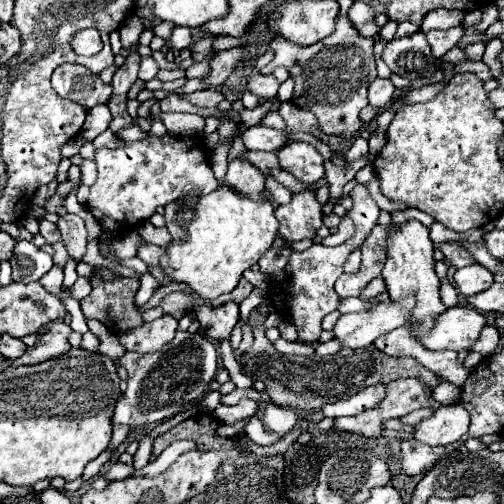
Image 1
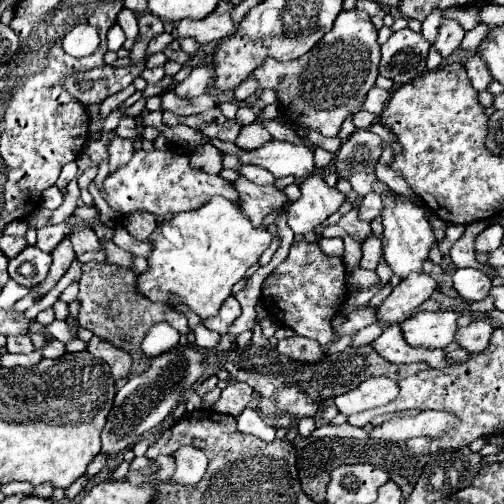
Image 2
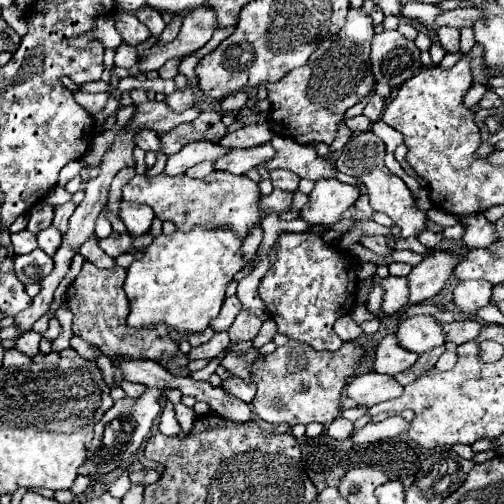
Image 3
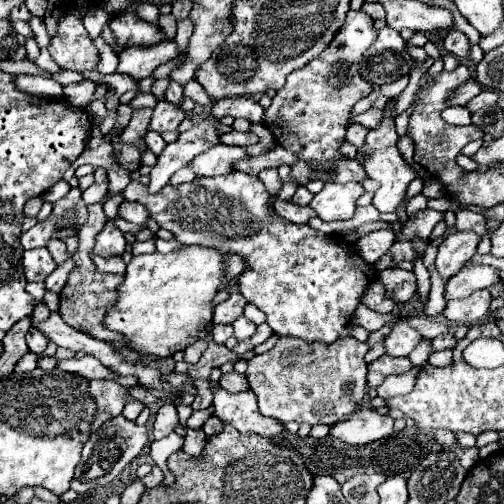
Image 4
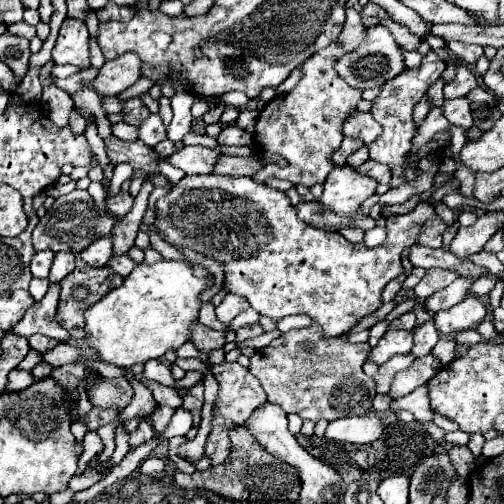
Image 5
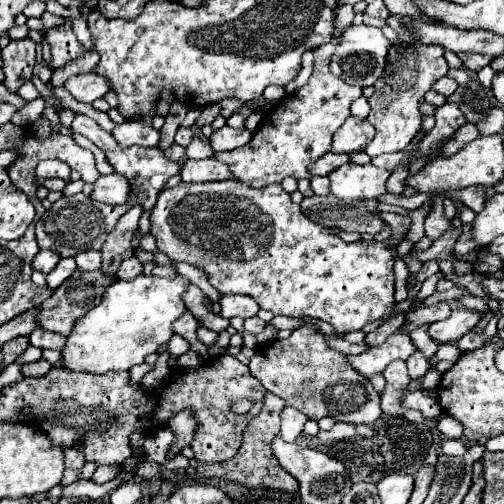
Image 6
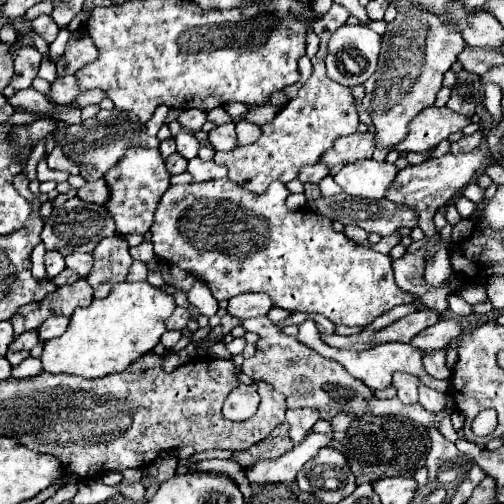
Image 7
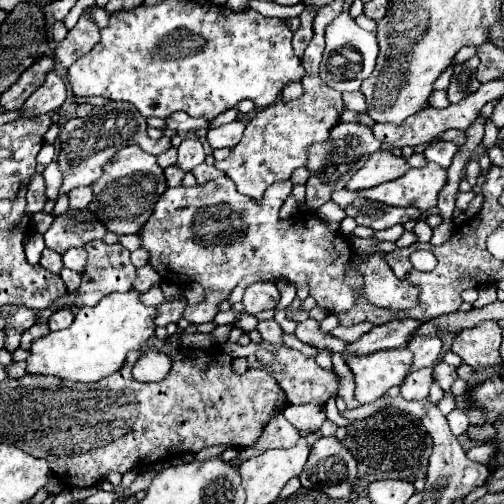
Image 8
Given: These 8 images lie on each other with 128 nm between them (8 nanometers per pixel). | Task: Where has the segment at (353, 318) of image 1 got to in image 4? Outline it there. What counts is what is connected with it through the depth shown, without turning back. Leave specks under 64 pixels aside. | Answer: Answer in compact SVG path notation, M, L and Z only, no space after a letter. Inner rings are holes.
M474 232L448 234L446 240L440 244L438 256L434 262L440 278L450 280L460 270L460 266L464 266L476 254L478 242L480 242L480 236L476 236Z

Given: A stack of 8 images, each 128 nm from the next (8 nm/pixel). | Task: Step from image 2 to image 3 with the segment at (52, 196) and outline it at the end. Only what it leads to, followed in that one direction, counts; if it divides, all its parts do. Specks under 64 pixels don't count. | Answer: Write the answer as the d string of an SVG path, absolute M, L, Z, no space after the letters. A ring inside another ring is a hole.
M69 201L55 208L52 224L54 224L56 228L60 228L60 232L62 232L62 234L68 230L69 219L74 213L76 207L77 205L74 202Z

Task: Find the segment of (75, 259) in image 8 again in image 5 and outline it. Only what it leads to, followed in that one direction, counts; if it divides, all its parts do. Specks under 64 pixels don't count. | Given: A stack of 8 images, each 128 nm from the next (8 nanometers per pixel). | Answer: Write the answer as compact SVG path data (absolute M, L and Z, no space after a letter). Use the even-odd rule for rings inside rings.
M112 234L98 236L86 250L80 252L82 260L86 264L92 264L92 266L106 266L106 262L114 256L114 250L112 250L114 244L112 242L114 242Z

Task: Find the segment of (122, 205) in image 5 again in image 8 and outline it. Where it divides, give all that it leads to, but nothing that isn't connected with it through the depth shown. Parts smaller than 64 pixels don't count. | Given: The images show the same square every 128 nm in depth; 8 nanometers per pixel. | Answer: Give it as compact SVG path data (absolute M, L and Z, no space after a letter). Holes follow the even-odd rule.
M82 186L82 188L76 188L76 190L70 190L68 192L68 198L70 198L70 208L78 208L78 210L84 210L90 202L92 202L92 188L90 186Z

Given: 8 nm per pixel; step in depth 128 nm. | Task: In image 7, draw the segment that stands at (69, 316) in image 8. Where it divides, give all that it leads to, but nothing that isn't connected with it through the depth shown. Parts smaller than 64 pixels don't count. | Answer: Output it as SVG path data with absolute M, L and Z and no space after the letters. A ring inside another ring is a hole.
M52 318L52 320L46 320L38 328L40 342L48 342L48 340L54 340L54 338L60 338L64 334L66 326L68 326L68 318Z

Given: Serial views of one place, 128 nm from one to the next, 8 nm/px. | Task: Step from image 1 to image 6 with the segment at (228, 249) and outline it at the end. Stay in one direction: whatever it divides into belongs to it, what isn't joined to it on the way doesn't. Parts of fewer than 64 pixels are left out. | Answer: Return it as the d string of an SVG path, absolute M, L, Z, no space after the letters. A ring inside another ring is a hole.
M140 274L128 282L116 280L104 292L102 302L86 316L76 320L74 332L68 336L68 342L62 350L66 368L104 374L110 370L130 370L132 366L142 364L148 354L154 354L174 336L172 322L186 312L182 296L188 286L190 280L182 274L162 280L158 280L154 274Z

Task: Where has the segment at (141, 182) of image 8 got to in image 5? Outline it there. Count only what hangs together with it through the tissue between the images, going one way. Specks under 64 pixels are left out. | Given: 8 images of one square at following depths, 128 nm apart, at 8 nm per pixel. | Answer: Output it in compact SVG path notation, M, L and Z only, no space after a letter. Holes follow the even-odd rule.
M110 136L106 142L108 158L116 164L128 162L132 168L142 168L146 172L156 172L156 162L160 156L152 152L144 142L124 142L116 136ZM184 146L184 148L176 150L168 160L170 160L170 164L174 164L180 170L184 170L186 174L212 174L214 172L214 164L222 156L224 154L214 150L214 148Z

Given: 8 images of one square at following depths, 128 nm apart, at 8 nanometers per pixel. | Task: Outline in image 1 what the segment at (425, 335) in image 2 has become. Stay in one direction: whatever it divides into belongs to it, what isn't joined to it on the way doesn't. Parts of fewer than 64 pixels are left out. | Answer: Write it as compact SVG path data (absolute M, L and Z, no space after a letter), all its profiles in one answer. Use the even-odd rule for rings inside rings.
M454 306L436 318L436 324L428 336L416 336L426 348L438 350L470 350L472 344L478 340L482 328L486 326L486 318L468 308L468 306Z

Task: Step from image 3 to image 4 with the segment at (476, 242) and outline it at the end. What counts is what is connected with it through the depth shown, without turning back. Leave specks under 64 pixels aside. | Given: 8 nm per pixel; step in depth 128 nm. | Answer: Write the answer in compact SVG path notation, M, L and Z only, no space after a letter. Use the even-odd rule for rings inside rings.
M468 208L456 210L456 230L458 232L476 232L478 236L486 234L486 218Z

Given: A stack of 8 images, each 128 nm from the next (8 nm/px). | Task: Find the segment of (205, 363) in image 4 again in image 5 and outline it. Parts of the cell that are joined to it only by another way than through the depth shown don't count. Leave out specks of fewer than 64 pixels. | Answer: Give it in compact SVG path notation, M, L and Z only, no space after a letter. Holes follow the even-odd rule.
M196 324L196 332L192 332L192 342L196 348L204 354L210 354L212 350L218 350L224 346L224 332L216 332L212 328L206 328L202 324ZM203 382L192 386L192 388L188 388L188 394L184 394L182 400L184 400L182 408L188 408L188 410L192 412L192 416L194 416L194 426L198 426L198 424L200 424L200 408L202 408L202 404L204 404Z

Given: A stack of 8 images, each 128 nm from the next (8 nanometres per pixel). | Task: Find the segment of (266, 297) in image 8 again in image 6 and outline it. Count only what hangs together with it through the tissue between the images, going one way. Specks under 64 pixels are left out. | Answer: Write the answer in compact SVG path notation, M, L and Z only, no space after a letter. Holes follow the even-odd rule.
M220 294L220 316L226 320L230 320L234 316L250 318L250 316L256 316L258 310L260 310L260 306L250 296L240 296L240 294L226 294L224 296L224 294Z

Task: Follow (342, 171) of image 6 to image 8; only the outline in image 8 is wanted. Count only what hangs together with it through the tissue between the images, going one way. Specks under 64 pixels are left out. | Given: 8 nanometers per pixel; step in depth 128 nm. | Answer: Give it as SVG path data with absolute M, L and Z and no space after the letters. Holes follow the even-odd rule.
M378 150L376 154L372 154L368 158L368 162L348 180L346 188L352 192L360 192L360 190L368 190L374 186L380 186L384 182L396 180L400 178L404 172L408 172L408 164L404 162L404 158L396 158L394 154L386 152L386 150Z

